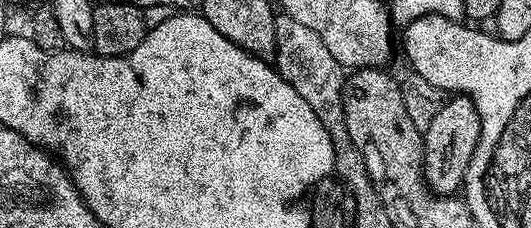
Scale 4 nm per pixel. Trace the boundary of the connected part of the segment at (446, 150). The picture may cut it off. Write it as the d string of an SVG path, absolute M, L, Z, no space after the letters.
M458 94L444 99L441 110L429 122L423 134L423 180L436 196L455 196L462 189L463 179L469 170L469 158L477 150L481 136L481 118L477 106L467 96Z

